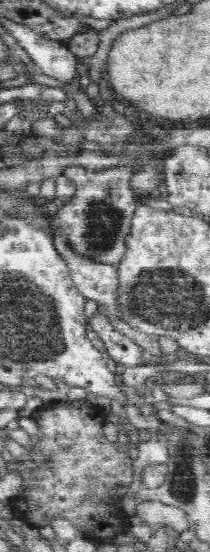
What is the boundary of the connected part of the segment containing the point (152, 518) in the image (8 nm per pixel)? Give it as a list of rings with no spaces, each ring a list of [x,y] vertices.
[[[142,501],[136,507],[135,516],[140,517],[154,531],[166,526],[174,529],[177,534],[181,534],[190,529],[190,523],[180,509],[165,505],[160,501]]]

